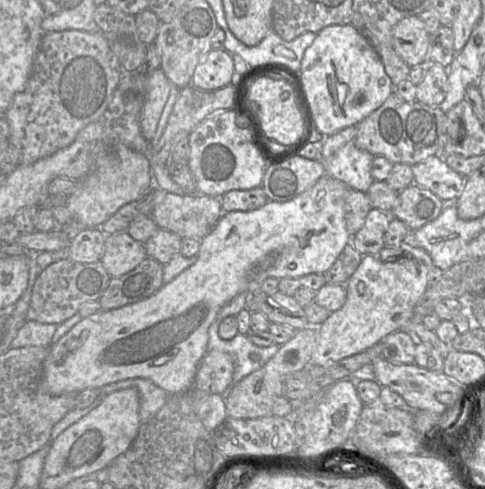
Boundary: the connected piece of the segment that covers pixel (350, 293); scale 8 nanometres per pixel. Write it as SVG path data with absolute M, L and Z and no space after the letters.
M406 242L364 255L345 284L347 298L344 305L332 312L318 327L317 344L310 365L327 365L356 355L396 331L405 331L414 336L416 344L429 343L441 355L446 355L449 345L443 343L435 331L427 329L422 322L413 322L414 308L428 288L428 275L433 267L427 251Z

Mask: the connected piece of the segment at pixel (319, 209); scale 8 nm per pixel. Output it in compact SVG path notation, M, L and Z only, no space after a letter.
M325 174L312 187L290 201L277 202L269 200L265 205L256 210L224 212L210 232L201 239L197 261L192 266L182 271L170 282L163 284L157 292L143 300L82 318L57 343L51 344L49 353L43 364L43 388L52 395L63 395L67 393L79 393L88 388L101 388L126 379L146 378L165 390L169 395L184 394L191 391L198 365L208 351L208 329L220 309L226 303L240 293L260 287L267 278L299 278L308 274L324 274L332 267L345 246L352 239L347 230L345 218L345 202L348 189L351 188L343 181Z

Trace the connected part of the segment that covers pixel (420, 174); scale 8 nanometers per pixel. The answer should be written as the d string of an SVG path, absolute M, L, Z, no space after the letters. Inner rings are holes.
M442 155L431 156L411 166L414 184L433 192L445 205L455 203L463 190L465 177L450 168Z

